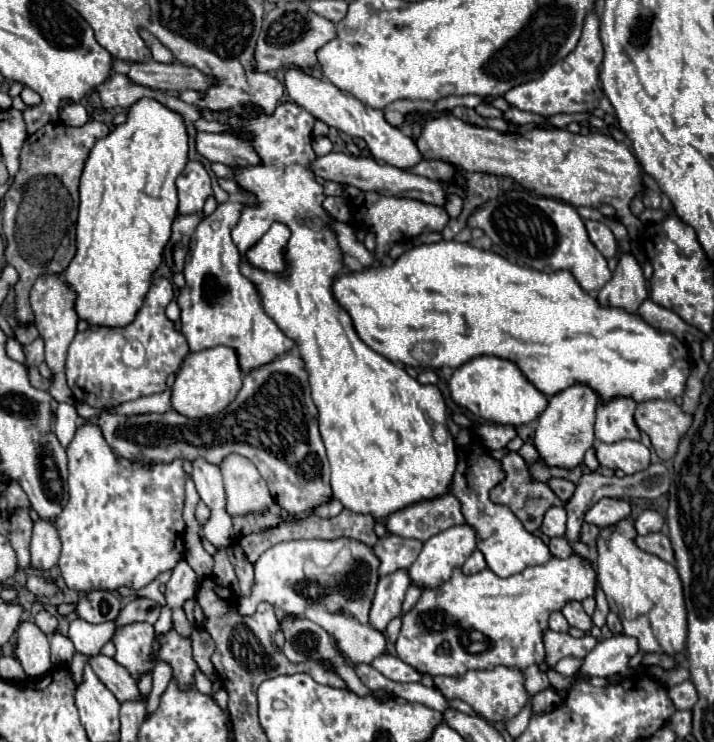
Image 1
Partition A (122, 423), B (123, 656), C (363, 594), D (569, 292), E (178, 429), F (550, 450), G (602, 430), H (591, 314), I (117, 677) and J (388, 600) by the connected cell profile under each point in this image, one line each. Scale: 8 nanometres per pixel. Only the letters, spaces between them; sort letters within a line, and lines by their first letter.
A E
B
C
D H
F
G
I
J

